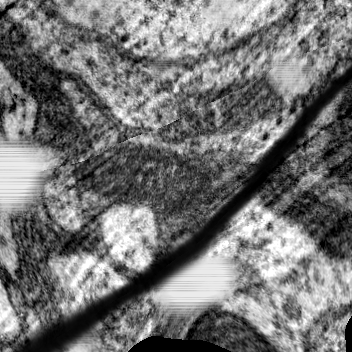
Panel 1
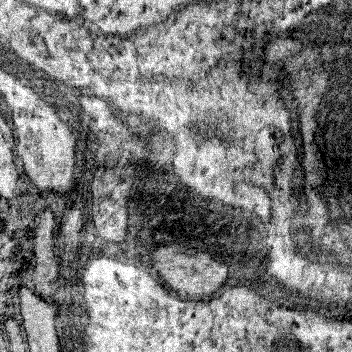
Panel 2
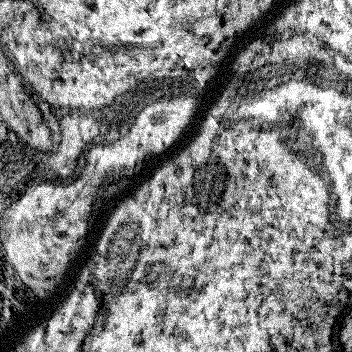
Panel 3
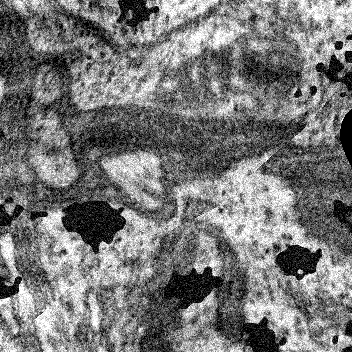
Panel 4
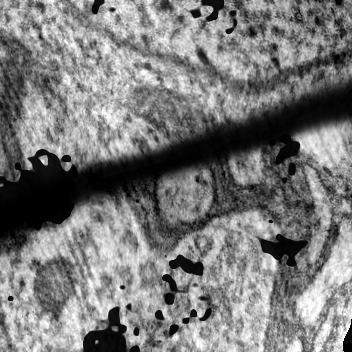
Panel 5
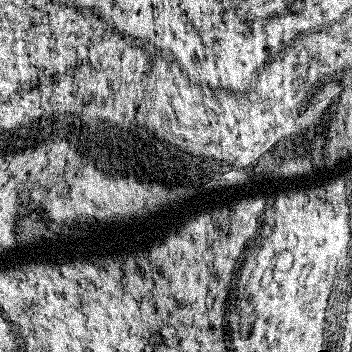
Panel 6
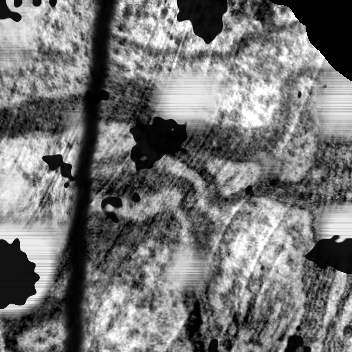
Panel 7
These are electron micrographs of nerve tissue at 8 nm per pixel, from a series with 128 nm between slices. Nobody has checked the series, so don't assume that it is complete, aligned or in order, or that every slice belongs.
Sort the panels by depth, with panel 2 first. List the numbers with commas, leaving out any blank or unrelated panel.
2, 5, 1, 4, 7, 6, 3

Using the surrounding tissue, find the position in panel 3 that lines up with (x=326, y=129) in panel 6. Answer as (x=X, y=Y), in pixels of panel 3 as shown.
(x=56, y=120)

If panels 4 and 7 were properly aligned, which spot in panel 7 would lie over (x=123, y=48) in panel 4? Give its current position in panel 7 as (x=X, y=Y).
(x=217, y=55)

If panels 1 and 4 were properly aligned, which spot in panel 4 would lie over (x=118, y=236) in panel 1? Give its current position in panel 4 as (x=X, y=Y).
(x=152, y=199)

